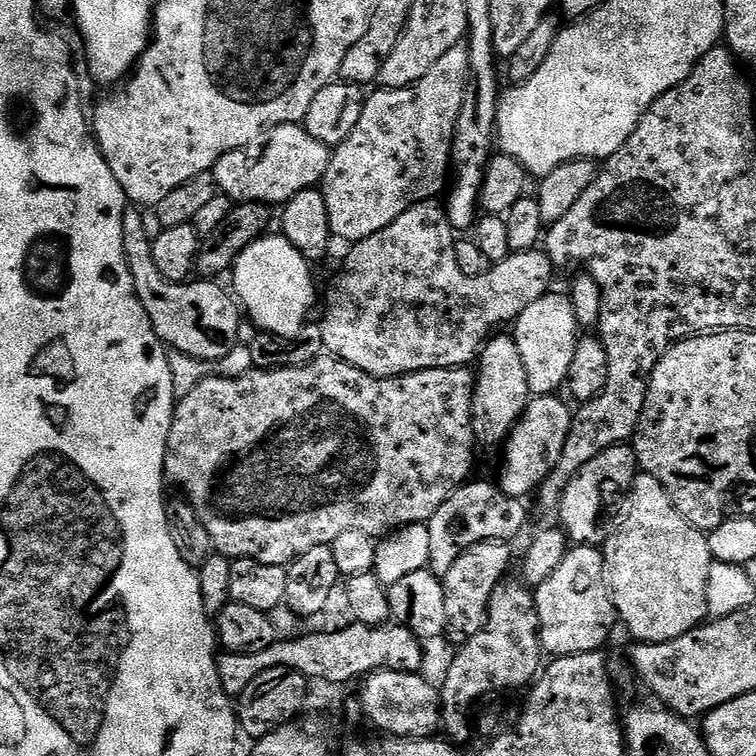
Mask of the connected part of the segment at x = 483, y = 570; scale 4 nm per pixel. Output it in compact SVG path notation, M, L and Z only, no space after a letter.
M487 540L475 544L460 555L458 562L454 562L450 570L446 570L442 578L446 590L446 640L449 640L452 646L466 643L470 638L474 638L474 634L478 634L478 630L482 630L482 626L486 626L490 598L496 587L509 575L512 547L511 543L502 540Z

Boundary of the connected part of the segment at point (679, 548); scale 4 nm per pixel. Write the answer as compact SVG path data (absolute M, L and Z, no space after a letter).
M647 474L637 475L627 498L620 505L615 524L603 541L602 551L608 590L612 593L619 623L625 624L636 635L637 641L646 644L673 640L705 623L708 613L708 575L714 562L708 537L690 526L682 514L678 514L662 482Z

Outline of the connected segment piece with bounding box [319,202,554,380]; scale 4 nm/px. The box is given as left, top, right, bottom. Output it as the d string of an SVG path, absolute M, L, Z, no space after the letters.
M425 202L415 204L406 214L394 218L386 230L378 230L378 234L370 234L370 238L357 240L351 245L348 257L344 260L344 269L332 280L332 285L328 288L328 297L324 300L324 320L319 321L322 330L322 342L324 343L324 352L336 357L337 360L346 362L358 370L362 370L371 376L377 376L385 380L395 376L405 376L414 374L422 370L438 370L439 368L463 368L471 365L479 357L480 349L484 347L490 334L495 333L503 324L511 325L515 322L528 306L533 306L540 298L547 295L552 284L552 272L554 265L548 253L539 247L532 248L526 252L513 252L502 262L491 265L488 271L483 272L481 276L471 276L462 274L462 266L458 266L456 257L456 242L458 236L454 231L452 223L448 221L447 211L440 208L436 202Z

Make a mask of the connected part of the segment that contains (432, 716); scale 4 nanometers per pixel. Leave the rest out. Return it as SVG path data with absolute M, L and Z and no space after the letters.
M382 670L369 672L359 685L358 703L363 715L376 728L388 732L389 737L402 740L427 740L441 731L440 689L420 672Z

